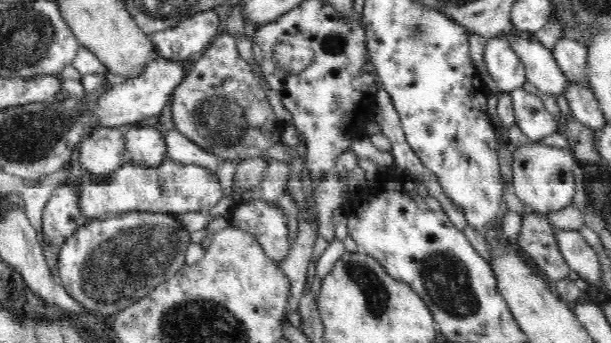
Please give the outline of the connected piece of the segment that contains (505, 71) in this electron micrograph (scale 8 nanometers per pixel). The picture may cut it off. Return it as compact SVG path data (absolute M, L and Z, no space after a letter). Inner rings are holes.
M507 36L494 37L484 43L484 64L490 75L491 87L498 93L523 88L526 70L507 43Z

